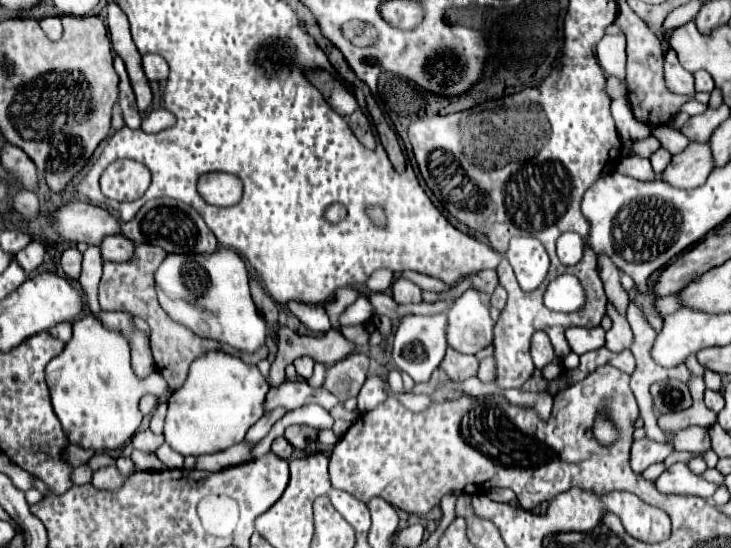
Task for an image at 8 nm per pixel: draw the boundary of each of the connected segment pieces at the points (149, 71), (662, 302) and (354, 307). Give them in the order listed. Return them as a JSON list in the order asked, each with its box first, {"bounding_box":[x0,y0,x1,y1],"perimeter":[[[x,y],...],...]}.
[{"bounding_box":[143,54,169,80],"perimeter":[[[157,54],[143,56],[143,70],[145,70],[145,76],[149,80],[165,80],[167,74],[169,74],[167,62]]]},{"bounding_box":[654,296,680,318],"perimeter":[[[665,296],[665,298],[657,298],[654,303],[655,309],[658,311],[659,316],[665,318],[669,312],[673,312],[680,307],[679,298],[673,296]]]},{"bounding_box":[339,296,373,326],"perimeter":[[[359,296],[351,306],[347,306],[343,310],[343,314],[339,316],[339,324],[341,326],[355,326],[355,324],[365,324],[369,322],[373,316],[373,308],[367,300],[367,296]]]}]

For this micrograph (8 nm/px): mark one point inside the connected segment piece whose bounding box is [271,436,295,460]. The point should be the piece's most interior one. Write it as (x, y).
(281, 447)

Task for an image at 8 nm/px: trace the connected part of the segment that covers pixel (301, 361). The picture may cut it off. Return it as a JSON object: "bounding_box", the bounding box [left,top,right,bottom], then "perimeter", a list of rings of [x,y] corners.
{"bounding_box":[295,356,315,378],"perimeter":[[[301,356],[301,358],[297,358],[295,362],[295,370],[297,370],[297,374],[301,376],[301,378],[311,378],[311,374],[313,374],[313,366],[315,366],[315,360],[313,358],[309,358],[309,356]]]}

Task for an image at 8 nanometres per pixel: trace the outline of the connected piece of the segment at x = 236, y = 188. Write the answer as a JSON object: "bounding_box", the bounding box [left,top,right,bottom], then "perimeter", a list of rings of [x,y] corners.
{"bounding_box":[197,172,243,207],"perimeter":[[[207,172],[199,176],[197,190],[207,203],[227,207],[241,200],[243,183],[239,178],[225,172]]]}

